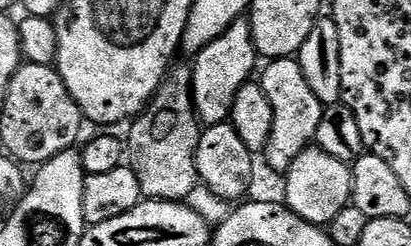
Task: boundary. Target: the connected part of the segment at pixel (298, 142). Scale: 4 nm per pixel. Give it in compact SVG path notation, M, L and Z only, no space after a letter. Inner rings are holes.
M298 58L272 59L266 66L261 82L265 97L269 97L269 105L273 105L273 133L267 142L265 158L273 170L285 173L295 158L312 146L325 105L315 96L313 89L309 89L309 81L305 81Z

